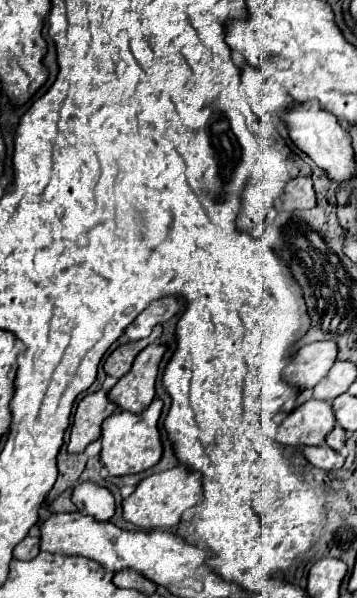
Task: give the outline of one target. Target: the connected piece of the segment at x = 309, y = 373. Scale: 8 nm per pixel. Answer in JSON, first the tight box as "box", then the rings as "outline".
{"box":[282,341,338,389],"outline":[[[320,341],[304,345],[296,351],[292,363],[286,367],[282,379],[304,389],[312,389],[320,379],[324,379],[334,363],[338,361],[338,343],[336,341]]]}

